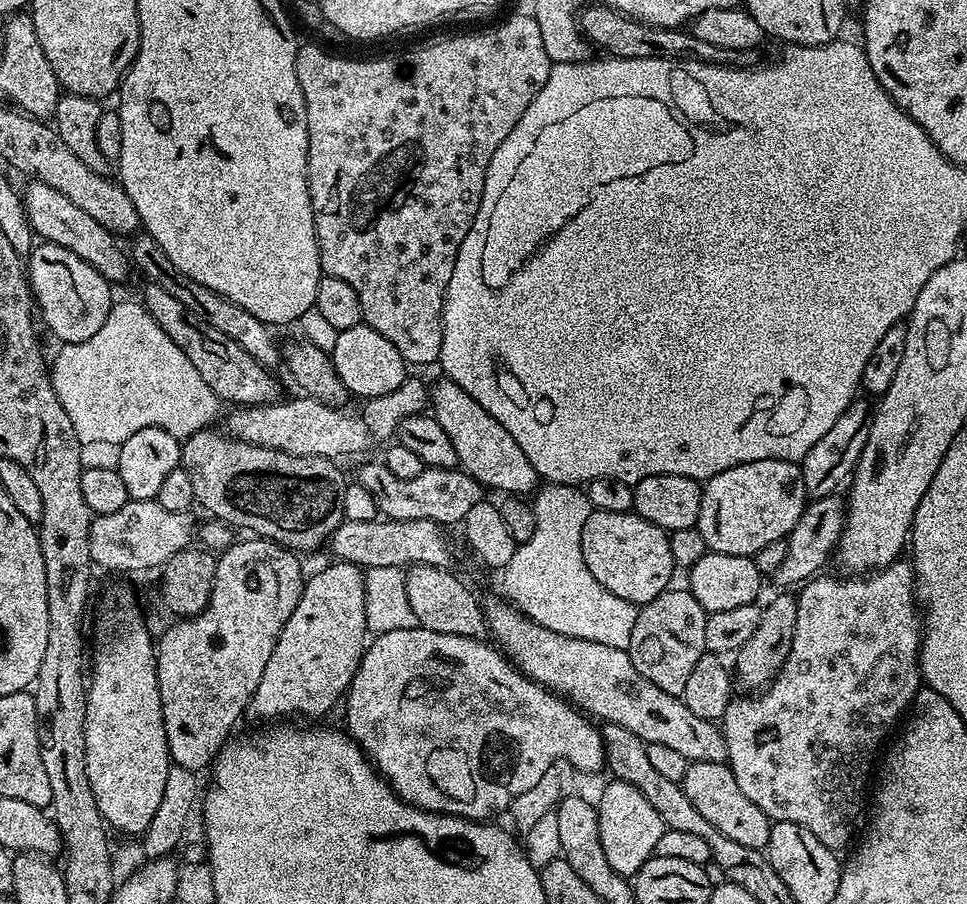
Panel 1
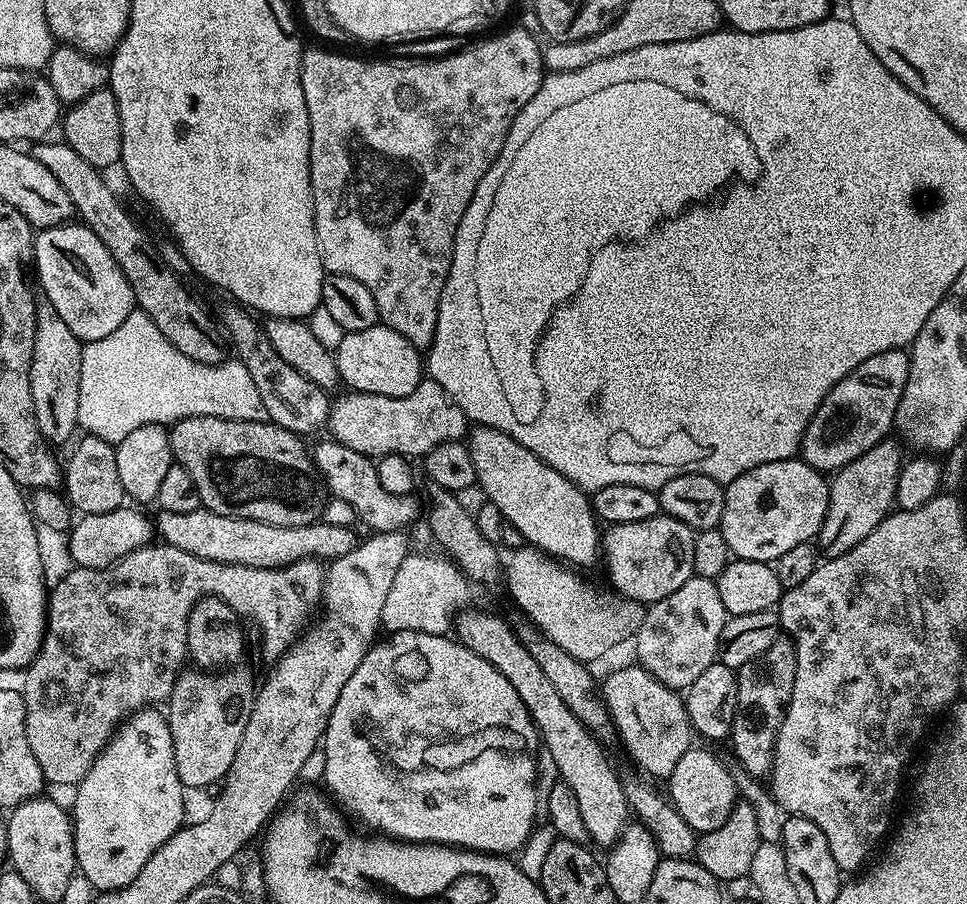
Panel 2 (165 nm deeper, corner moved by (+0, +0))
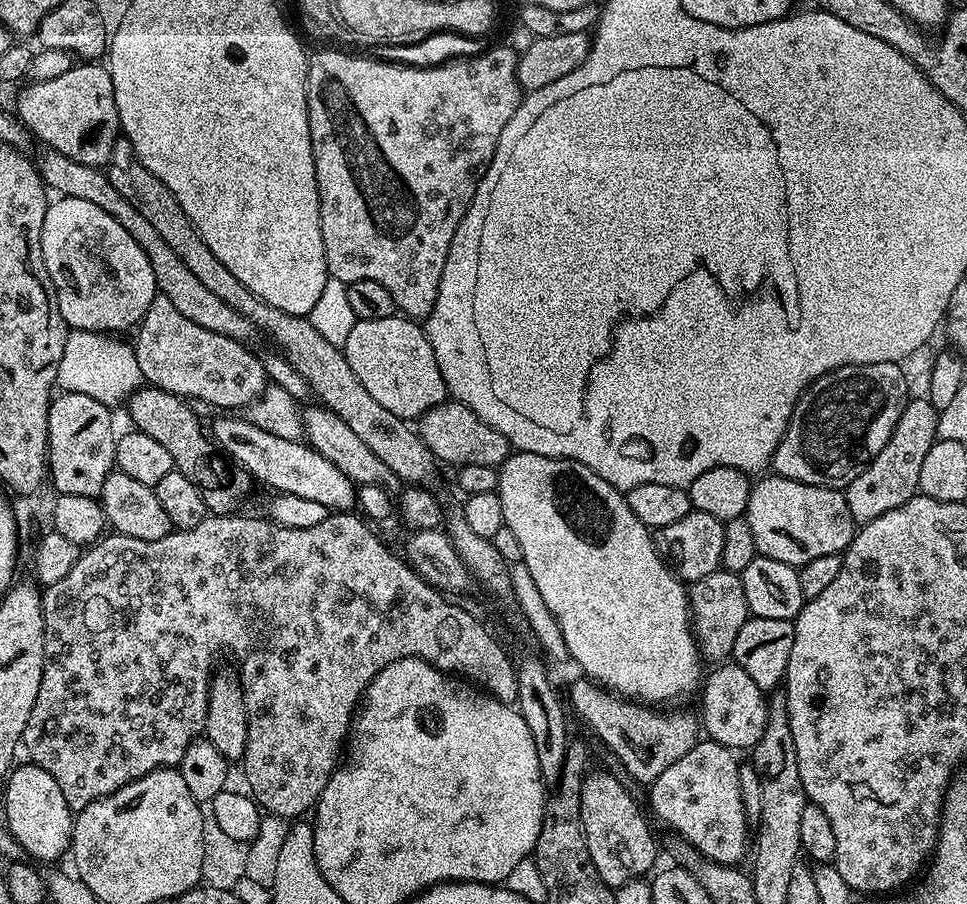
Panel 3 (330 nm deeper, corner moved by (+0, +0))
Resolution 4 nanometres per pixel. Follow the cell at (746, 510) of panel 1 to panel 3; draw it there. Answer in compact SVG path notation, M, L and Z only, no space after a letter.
M775 474L760 479L753 483L746 513L750 530L754 530L754 546L759 555L799 566L814 558L822 558L822 554L843 553L858 531L843 491L794 482Z

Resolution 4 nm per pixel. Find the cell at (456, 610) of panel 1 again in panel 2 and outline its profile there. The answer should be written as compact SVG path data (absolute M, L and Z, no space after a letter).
M466 608L455 619L454 632L461 644L473 650L479 657L486 657L491 665L494 665L500 673L506 676L506 680L514 686L514 690L518 691L518 696L522 698L523 704L527 706L527 712L536 726L539 739L542 741L543 751L544 748L548 751L548 756L552 759L557 774L560 775L557 777L566 786L570 786L570 790L574 790L574 798L578 798L578 811L582 813L582 822L586 822L589 841L593 845L601 844L601 849L604 850L611 848L616 843L616 839L624 833L625 827L629 823L630 809L626 802L622 776L619 776L612 769L612 764L608 761L603 746L596 741L599 739L584 727L581 720L574 718L570 706L566 706L562 702L557 690L551 685L550 678L547 678L546 674L539 669L538 662L534 661L530 652L526 650L524 644L516 636L515 629L510 624L508 626L506 621L486 612Z

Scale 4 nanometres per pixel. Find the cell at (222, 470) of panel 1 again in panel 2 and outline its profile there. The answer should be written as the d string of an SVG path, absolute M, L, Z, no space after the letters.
M195 416L177 420L171 425L168 437L173 461L185 468L190 473L190 478L194 478L201 505L214 514L257 520L283 528L315 524L323 517L330 493L316 468L315 459L310 455L309 449L308 452L304 449L304 444L300 441L303 439L297 433L264 420Z

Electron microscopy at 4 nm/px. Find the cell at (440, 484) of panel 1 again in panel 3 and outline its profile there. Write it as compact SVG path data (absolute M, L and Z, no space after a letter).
M220 414L210 424L210 435L216 441L216 447L231 458L239 467L251 474L257 485L265 484L276 494L287 494L298 498L310 498L310 502L322 502L333 513L352 512L357 507L357 485L338 468L334 462L322 458L307 442L299 444L296 440L287 440L284 434L266 434L254 426L247 418L236 414Z

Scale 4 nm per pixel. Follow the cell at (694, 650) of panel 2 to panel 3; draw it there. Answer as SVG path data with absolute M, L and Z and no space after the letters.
M717 570L706 578L695 581L688 588L688 607L691 613L691 624L696 646L705 661L724 662L734 650L734 641L738 638L738 630L750 619L746 606L746 593L742 590L742 582L735 572Z

